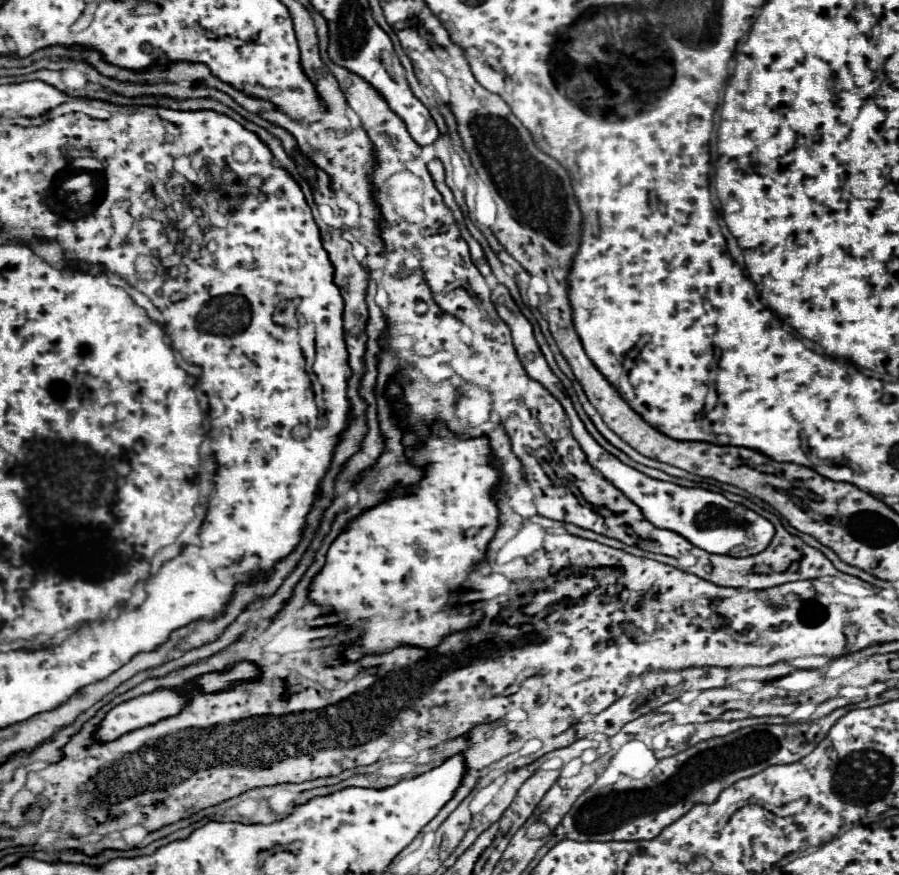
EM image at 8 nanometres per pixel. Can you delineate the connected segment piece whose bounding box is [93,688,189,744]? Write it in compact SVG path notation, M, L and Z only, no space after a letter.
M157 688L155 692L141 694L137 698L131 698L127 702L117 704L113 710L109 710L105 714L105 718L99 722L97 730L93 732L93 740L97 740L97 744L109 742L109 740L117 740L125 732L133 732L137 728L145 728L149 724L157 724L157 722L161 722L161 720L165 720L169 716L177 716L177 712L181 712L185 708L185 704L189 704L189 696L187 696L187 690L183 690L183 688L179 688L179 690Z

